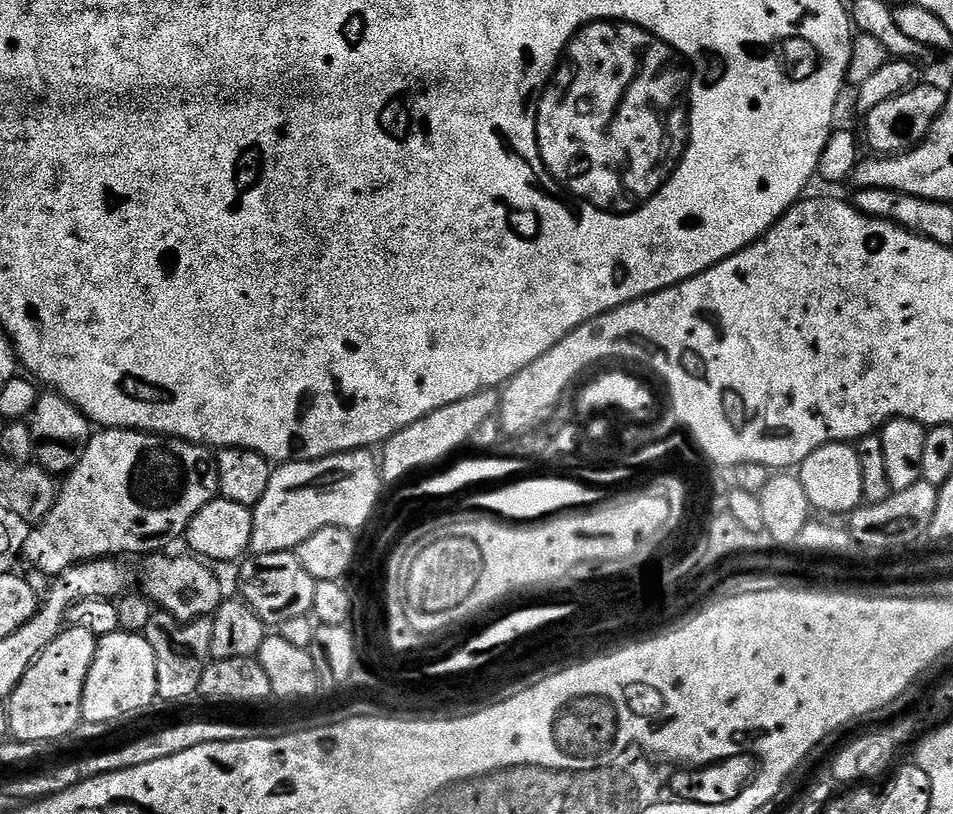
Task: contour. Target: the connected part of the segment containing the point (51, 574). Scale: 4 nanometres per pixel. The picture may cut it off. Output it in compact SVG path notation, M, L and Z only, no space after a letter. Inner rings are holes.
M106 428L93 433L83 458L65 477L50 514L35 525L24 540L24 552L40 564L48 578L55 578L85 560L132 554L152 554L187 531L194 514L217 499L220 490L215 451L181 436L140 432L130 428Z

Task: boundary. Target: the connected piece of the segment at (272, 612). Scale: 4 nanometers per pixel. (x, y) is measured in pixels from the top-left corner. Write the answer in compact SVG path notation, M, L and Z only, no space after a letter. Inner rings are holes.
M295 551L252 554L240 566L239 595L255 609L265 625L278 626L290 618L306 616L313 611L317 581L310 570L302 566Z

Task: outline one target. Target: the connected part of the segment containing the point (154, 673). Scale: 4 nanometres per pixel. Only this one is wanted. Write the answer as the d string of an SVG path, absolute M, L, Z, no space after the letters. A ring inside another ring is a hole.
M119 630L106 633L96 641L94 662L86 678L82 712L84 720L108 726L111 720L124 720L135 712L144 712L152 703L157 703L158 662L154 646L138 632Z

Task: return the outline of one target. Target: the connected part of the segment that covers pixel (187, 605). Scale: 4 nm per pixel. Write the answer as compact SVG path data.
M158 552L147 560L142 576L142 585L145 595L148 595L152 603L159 606L163 611L171 612L179 620L195 620L197 618L209 617L215 613L222 603L222 586L217 576L209 569L199 557L188 556L166 556L164 552Z

